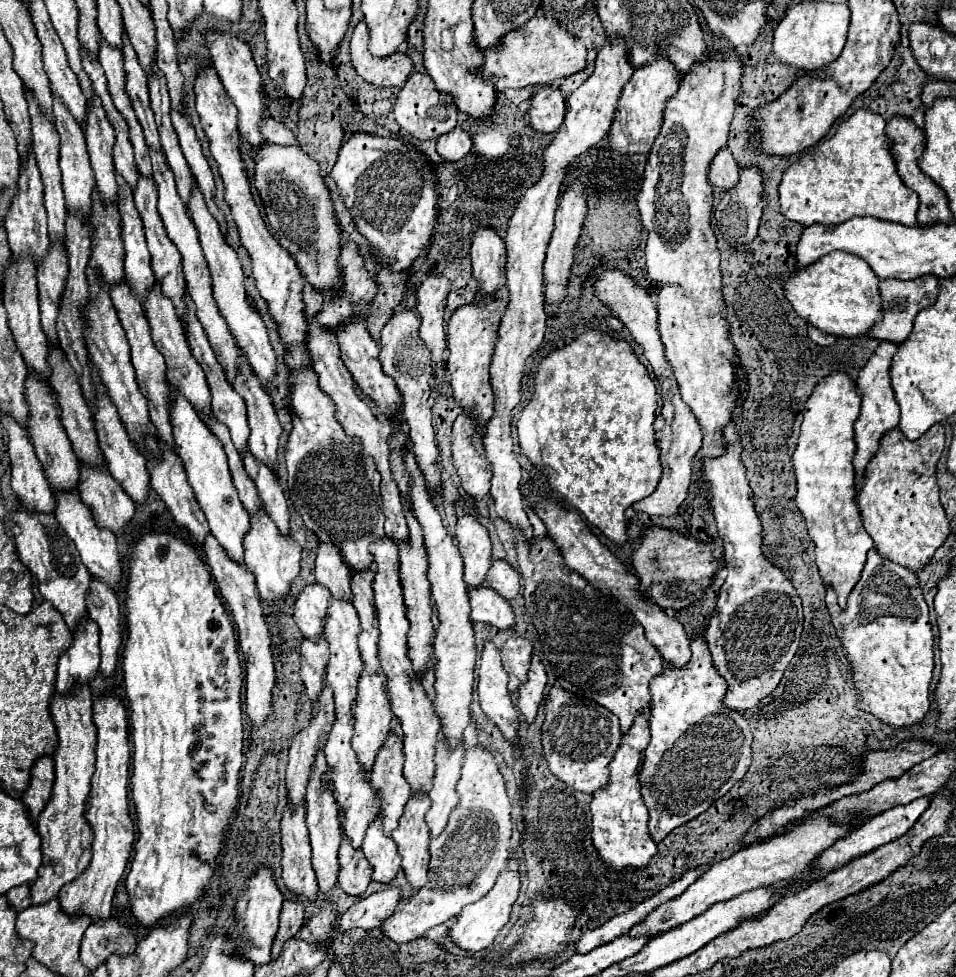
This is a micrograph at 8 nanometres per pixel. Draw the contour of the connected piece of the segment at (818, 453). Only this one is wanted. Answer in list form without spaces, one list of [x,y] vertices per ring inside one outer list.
[[[832,371],[828,377],[822,377],[806,401],[802,431],[792,455],[798,485],[796,505],[806,519],[808,533],[816,545],[816,563],[824,585],[830,585],[836,591],[842,607],[860,579],[868,549],[874,547],[858,511],[856,471],[852,463],[856,453],[854,421],[860,403],[862,395],[856,381],[844,371]]]

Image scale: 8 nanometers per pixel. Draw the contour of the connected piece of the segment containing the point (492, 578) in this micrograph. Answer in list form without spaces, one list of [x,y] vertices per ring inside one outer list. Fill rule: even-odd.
[[[496,559],[486,575],[486,585],[500,593],[504,599],[512,599],[520,591],[520,575],[508,561]]]

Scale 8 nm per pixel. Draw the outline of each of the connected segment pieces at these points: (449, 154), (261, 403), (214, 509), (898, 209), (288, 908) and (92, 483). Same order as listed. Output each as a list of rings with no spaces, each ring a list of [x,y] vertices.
[[[456,127],[454,131],[438,137],[436,151],[444,161],[460,161],[472,147],[472,139],[466,131]]]
[[[246,363],[238,369],[238,375],[236,375],[232,387],[244,397],[246,407],[248,407],[248,425],[250,425],[250,431],[252,431],[250,439],[248,439],[250,453],[256,457],[256,461],[268,465],[276,473],[276,469],[278,469],[278,441],[280,441],[280,435],[282,435],[282,425],[278,421],[278,415],[274,411],[270,395],[260,387],[260,379],[256,379],[254,371]]]
[[[174,389],[174,407],[170,411],[170,421],[174,427],[174,441],[176,441],[176,453],[180,455],[184,469],[188,473],[188,481],[194,489],[196,501],[202,507],[212,535],[218,539],[218,543],[224,547],[228,557],[240,565],[244,565],[244,537],[250,531],[250,515],[244,511],[244,505],[240,503],[236,495],[236,487],[232,483],[226,453],[222,449],[222,443],[212,437],[212,431],[200,421],[194,407]]]
[[[868,109],[852,113],[830,139],[790,165],[778,191],[784,217],[804,227],[812,223],[840,225],[852,217],[874,217],[908,227],[916,225],[918,195],[902,183],[896,171],[892,141],[886,135],[886,119]]]
[[[284,901],[284,911],[280,913],[280,929],[276,933],[276,943],[272,945],[272,959],[278,959],[282,947],[292,939],[304,925],[304,905],[300,901]]]
[[[80,467],[80,499],[90,507],[96,525],[110,529],[114,535],[124,535],[136,513],[134,501],[124,495],[122,487],[118,487],[108,471],[84,471],[84,467]]]

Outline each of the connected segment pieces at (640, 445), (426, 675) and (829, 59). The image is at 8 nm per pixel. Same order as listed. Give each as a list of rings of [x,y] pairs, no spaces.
[[[585,331],[576,337],[576,341],[550,353],[540,363],[534,377],[534,397],[518,419],[520,455],[536,467],[536,471],[548,481],[550,489],[558,493],[566,505],[582,513],[610,541],[622,545],[628,539],[626,509],[648,497],[662,475],[652,429],[656,407],[656,385],[646,367],[634,355],[632,347],[626,341],[600,331]]]
[[[430,667],[428,671],[424,671],[422,673],[422,685],[424,685],[424,689],[426,689],[426,693],[428,693],[428,697],[430,699],[434,699],[436,697],[436,691],[434,691],[434,667]]]
[[[826,1],[796,3],[788,9],[786,17],[774,29],[772,55],[780,63],[784,63],[792,69],[798,69],[804,73],[820,71],[840,57],[840,53],[846,45],[848,25],[850,25],[848,5],[826,3]]]

